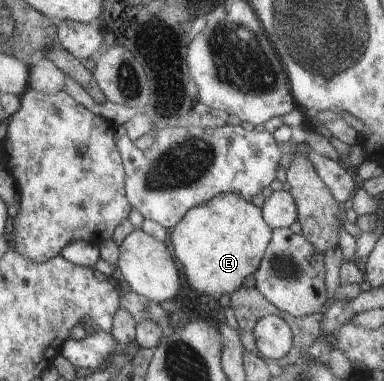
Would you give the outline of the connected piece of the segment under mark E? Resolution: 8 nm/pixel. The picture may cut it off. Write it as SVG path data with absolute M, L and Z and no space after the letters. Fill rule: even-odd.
M284 191L272 192L262 209L240 194L230 192L214 196L206 204L192 208L181 223L174 226L170 242L174 258L182 264L188 284L196 292L220 299L241 288L249 274L255 274L270 243L273 230L289 228L297 220L294 198Z

